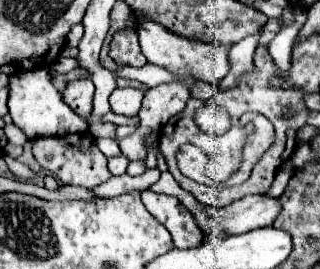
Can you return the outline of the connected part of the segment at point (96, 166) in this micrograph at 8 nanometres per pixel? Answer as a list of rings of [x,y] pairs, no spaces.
[[[87,134],[39,138],[33,142],[33,154],[45,170],[55,174],[63,184],[69,184],[69,186],[95,188],[111,178],[111,174],[107,170],[107,158],[95,146],[95,138],[87,136]]]

